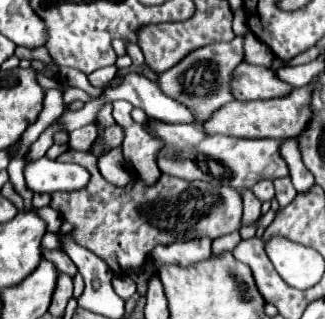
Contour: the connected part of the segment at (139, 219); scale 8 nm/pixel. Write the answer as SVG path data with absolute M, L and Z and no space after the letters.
M67 150L57 160L85 166L91 180L81 190L55 192L51 196L51 208L55 208L63 220L73 224L73 232L69 232L73 240L97 254L115 274L127 276L135 268L143 266L153 248L159 244L187 242L203 236L215 240L243 228L241 194L229 186L211 186L201 180L185 182L183 178L161 174L151 186L135 176L125 188L119 188L101 176L97 156L91 152Z

